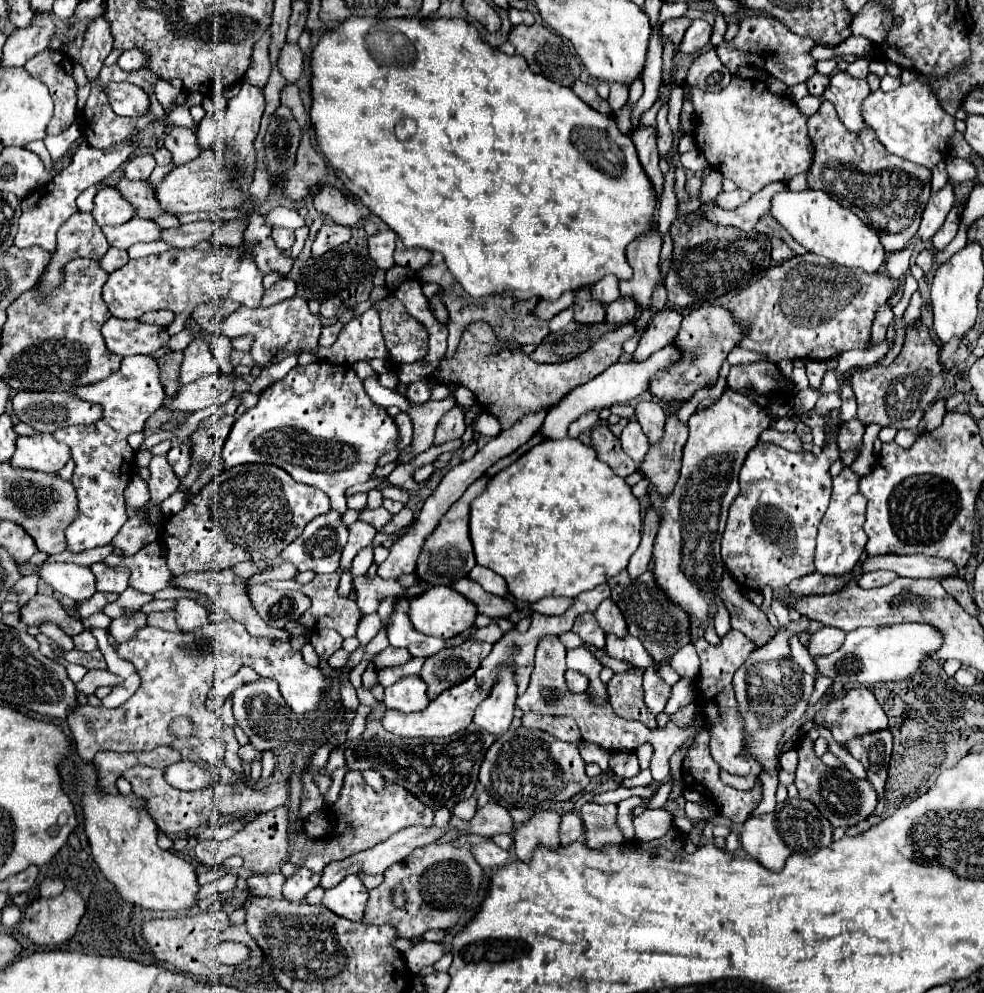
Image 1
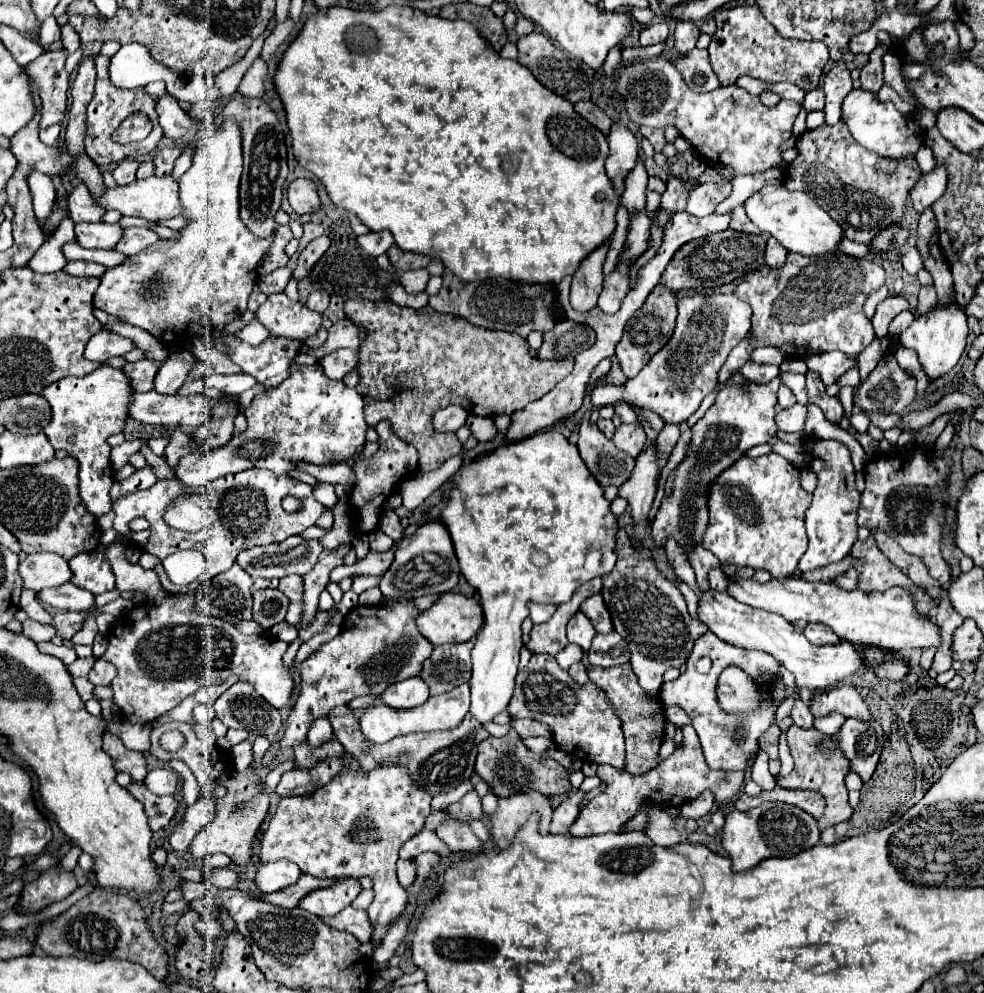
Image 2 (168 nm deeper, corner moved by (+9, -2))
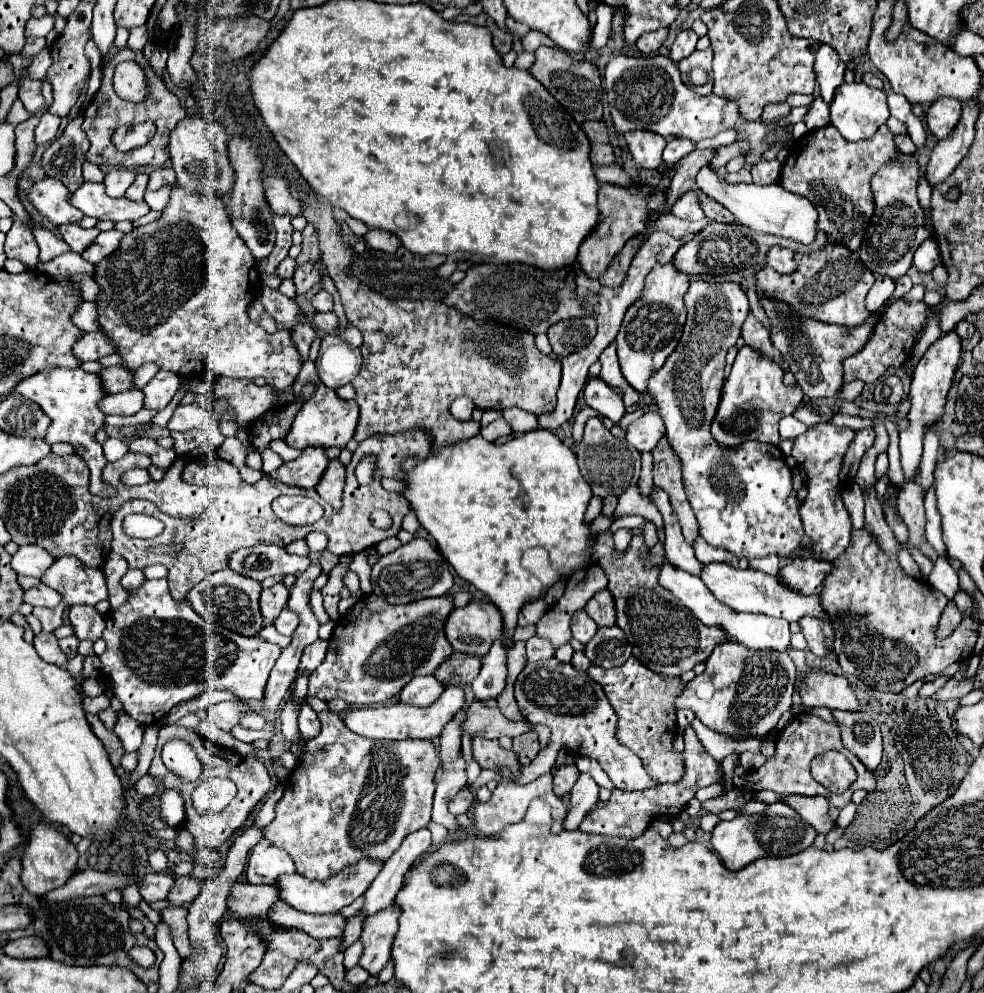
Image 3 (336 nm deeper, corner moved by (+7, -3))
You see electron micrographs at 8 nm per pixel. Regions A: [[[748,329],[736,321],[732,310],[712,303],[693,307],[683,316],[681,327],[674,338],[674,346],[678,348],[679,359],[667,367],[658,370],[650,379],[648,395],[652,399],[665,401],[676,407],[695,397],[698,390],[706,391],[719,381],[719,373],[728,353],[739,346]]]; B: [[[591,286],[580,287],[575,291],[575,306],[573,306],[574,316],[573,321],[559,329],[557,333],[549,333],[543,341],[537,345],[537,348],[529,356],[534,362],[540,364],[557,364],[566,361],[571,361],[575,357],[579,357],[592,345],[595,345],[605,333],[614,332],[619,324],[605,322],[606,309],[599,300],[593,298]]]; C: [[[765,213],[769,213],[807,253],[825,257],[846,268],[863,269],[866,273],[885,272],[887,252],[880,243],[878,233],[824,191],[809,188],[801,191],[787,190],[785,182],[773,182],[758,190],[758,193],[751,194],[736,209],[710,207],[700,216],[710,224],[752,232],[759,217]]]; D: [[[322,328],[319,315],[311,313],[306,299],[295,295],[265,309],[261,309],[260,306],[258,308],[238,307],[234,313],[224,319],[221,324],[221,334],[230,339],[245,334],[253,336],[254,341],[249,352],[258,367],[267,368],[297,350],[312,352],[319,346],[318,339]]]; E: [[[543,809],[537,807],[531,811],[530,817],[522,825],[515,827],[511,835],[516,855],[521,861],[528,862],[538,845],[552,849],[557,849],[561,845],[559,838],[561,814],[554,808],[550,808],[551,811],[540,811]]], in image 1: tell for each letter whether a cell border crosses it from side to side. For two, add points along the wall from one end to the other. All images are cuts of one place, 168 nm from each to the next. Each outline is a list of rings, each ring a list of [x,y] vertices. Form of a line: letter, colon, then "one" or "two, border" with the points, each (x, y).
A: one
B: two, border (573, 320), (581, 323), (604, 322)
C: two, border (786, 190), (779, 190), (770, 198), (769, 212)
D: one
E: one

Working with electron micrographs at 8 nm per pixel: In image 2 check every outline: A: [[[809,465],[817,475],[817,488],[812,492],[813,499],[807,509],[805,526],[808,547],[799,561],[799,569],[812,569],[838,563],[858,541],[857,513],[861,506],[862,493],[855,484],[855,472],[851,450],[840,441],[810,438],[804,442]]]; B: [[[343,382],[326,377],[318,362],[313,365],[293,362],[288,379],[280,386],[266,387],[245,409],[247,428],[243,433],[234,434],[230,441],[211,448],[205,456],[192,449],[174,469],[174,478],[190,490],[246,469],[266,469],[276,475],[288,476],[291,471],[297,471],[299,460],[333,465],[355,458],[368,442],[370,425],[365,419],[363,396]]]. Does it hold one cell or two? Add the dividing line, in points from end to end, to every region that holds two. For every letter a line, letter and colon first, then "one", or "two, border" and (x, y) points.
A: one
B: one

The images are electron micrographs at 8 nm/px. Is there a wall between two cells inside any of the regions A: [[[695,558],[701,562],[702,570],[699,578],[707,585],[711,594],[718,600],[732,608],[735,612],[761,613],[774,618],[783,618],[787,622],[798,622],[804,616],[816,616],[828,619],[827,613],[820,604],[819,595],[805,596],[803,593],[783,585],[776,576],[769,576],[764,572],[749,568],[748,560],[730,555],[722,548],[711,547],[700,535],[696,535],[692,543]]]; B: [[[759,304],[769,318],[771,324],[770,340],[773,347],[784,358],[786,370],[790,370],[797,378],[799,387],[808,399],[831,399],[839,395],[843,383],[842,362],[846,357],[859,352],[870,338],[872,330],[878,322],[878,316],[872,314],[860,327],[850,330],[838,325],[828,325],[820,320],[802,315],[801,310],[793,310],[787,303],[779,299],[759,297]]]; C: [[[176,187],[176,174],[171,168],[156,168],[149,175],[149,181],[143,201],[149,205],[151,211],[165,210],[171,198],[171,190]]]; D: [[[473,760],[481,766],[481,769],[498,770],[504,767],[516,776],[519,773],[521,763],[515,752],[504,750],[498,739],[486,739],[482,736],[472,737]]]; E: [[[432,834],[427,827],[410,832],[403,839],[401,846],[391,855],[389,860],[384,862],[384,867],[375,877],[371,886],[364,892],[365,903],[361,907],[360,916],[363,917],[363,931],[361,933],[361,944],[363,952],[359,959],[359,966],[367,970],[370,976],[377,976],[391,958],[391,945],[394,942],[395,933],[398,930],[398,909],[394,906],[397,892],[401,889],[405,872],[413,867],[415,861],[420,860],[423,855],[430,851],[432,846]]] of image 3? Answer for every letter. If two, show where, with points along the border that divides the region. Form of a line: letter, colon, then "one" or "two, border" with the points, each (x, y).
A: two, border (702, 565), (709, 562), (723, 562), (734, 567), (748, 568)
B: one
C: two, border (175, 185), (164, 185), (155, 190), (146, 190)
D: one
E: two, border (393, 905), (385, 907), (364, 919)

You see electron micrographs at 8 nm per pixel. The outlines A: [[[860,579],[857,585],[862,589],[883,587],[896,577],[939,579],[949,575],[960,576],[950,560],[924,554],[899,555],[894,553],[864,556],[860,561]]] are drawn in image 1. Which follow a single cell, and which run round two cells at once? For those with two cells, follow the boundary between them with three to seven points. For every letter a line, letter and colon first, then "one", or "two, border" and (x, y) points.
A: two, border (862, 575), (868, 571), (879, 569), (890, 570), (899, 575)

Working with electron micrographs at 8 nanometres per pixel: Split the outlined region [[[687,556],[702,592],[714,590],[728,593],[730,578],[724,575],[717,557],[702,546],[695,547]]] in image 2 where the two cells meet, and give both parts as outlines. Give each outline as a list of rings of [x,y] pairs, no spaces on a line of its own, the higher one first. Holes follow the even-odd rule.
[[[697,546],[693,551],[687,555],[689,564],[693,567],[693,572],[695,573],[697,584],[702,592],[707,592],[711,590],[709,583],[709,573],[711,570],[715,570],[721,567],[721,562],[717,557],[712,555],[710,551],[703,548],[702,546]]]
[[[718,568],[709,573],[709,583],[711,590],[728,593],[730,578],[724,575],[721,568]]]

